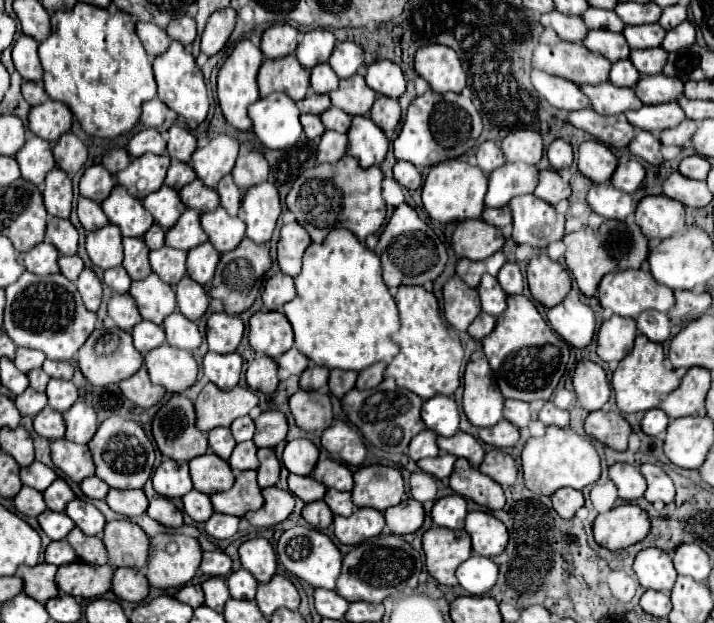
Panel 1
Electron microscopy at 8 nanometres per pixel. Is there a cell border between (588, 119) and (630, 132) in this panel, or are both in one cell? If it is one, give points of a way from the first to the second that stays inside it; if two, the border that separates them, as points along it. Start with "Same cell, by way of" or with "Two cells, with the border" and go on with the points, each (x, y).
Same cell, by way of (609, 122)

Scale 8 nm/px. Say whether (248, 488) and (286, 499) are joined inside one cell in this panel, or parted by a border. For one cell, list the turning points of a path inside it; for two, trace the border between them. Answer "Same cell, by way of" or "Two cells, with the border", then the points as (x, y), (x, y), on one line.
Two cells, with the border (245, 517), (245, 515), (248, 512), (259, 510), (264, 505), (264, 497), (262, 496), (261, 489)

